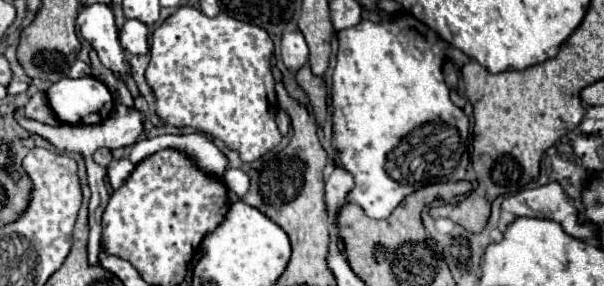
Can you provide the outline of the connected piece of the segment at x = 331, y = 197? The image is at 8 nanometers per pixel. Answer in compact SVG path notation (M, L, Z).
M333 165L331 173L325 179L325 201L327 201L327 213L329 217L335 221L335 215L339 211L339 207L345 203L347 191L351 191L351 175L347 175L347 171L343 171L343 167Z

